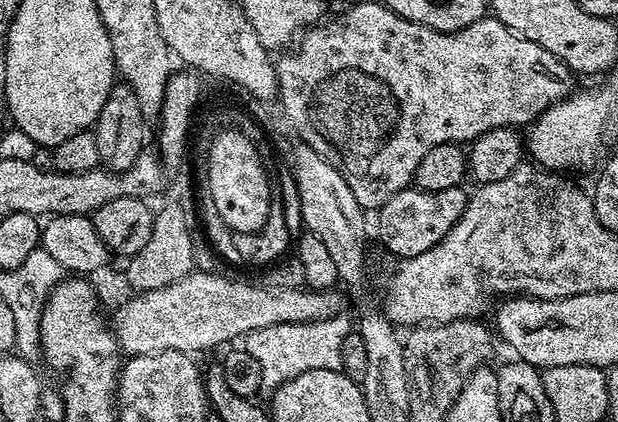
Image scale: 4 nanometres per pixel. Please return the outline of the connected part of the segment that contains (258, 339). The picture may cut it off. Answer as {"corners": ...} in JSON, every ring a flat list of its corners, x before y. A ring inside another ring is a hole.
{"corners":[[346,315,331,316,328,320,314,320,300,324,274,324,261,330,253,330,245,338,245,347,257,363,261,365,263,388,280,388,289,378,305,374,305,370,340,370,341,346,353,330,353,324,346,320]]}

